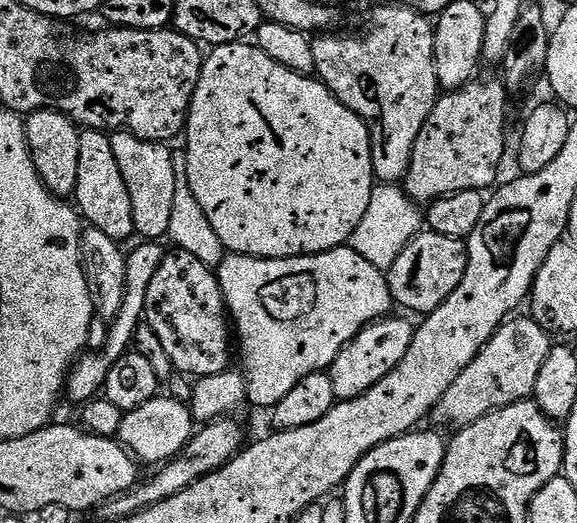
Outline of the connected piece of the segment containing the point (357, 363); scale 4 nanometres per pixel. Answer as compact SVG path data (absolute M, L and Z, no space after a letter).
M390 315L368 325L366 329L359 331L359 335L355 335L355 339L351 339L351 343L347 343L347 347L343 347L343 351L339 351L327 370L338 401L350 401L371 391L371 387L375 387L379 379L399 367L403 355L407 355L407 347L411 347L413 342L415 325L414 322L404 321L397 316Z

